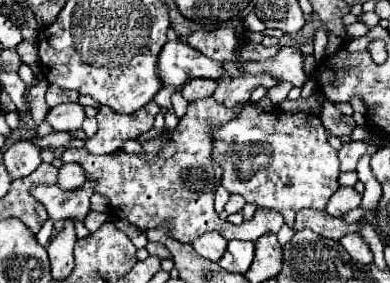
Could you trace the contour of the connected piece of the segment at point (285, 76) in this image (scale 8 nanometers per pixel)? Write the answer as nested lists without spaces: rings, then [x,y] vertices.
[[[283,46],[275,58],[263,62],[249,62],[247,70],[251,74],[269,72],[279,80],[289,80],[293,86],[303,86],[307,82],[307,74],[303,70],[303,52],[291,46]]]

